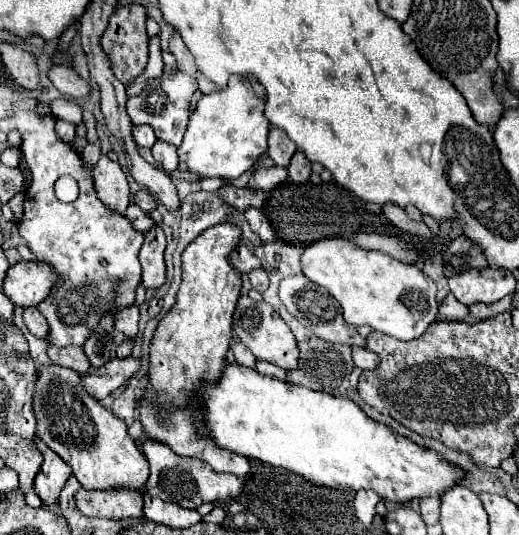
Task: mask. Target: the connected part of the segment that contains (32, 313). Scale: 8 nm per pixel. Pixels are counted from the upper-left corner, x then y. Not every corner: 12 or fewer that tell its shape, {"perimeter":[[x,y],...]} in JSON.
{"perimeter":[[36,307],[24,309],[28,331],[38,337],[48,337],[48,323]]}

